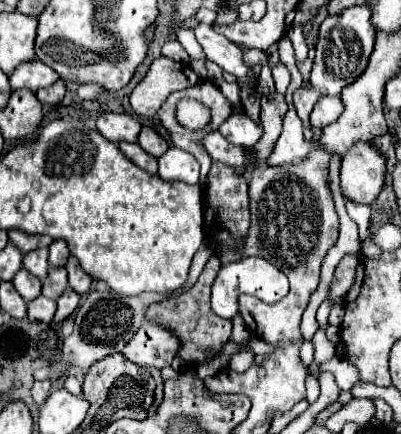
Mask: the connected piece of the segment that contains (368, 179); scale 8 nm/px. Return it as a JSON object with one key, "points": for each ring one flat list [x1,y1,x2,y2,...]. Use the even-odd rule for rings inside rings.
{"points":[[353,146,341,160,341,194,355,204,371,204,385,182,385,158,375,146]]}

